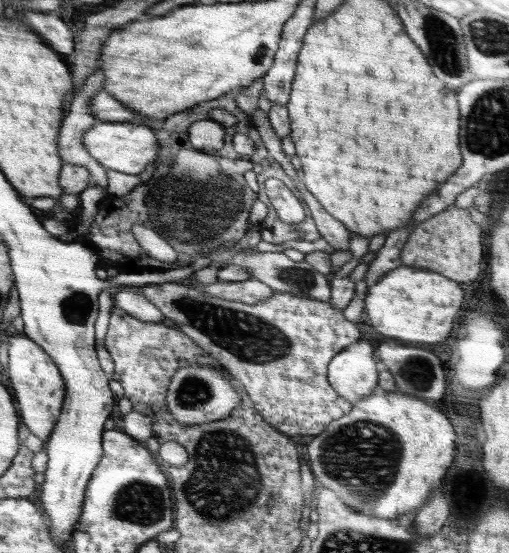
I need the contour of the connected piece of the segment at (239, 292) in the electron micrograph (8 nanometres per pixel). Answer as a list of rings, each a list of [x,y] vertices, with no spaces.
[[[251,276],[243,282],[223,282],[222,280],[218,280],[211,285],[195,286],[213,296],[235,300],[243,304],[265,302],[274,293],[274,290],[269,288],[267,284]]]

